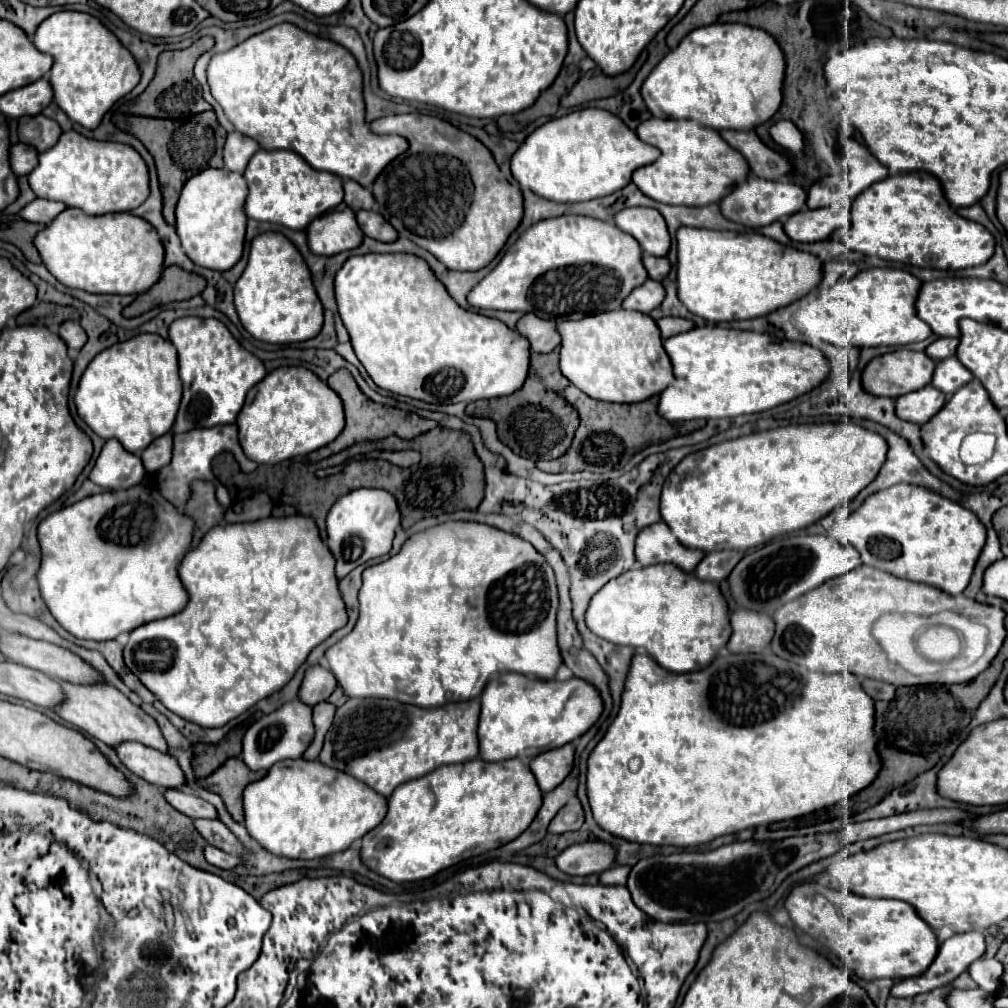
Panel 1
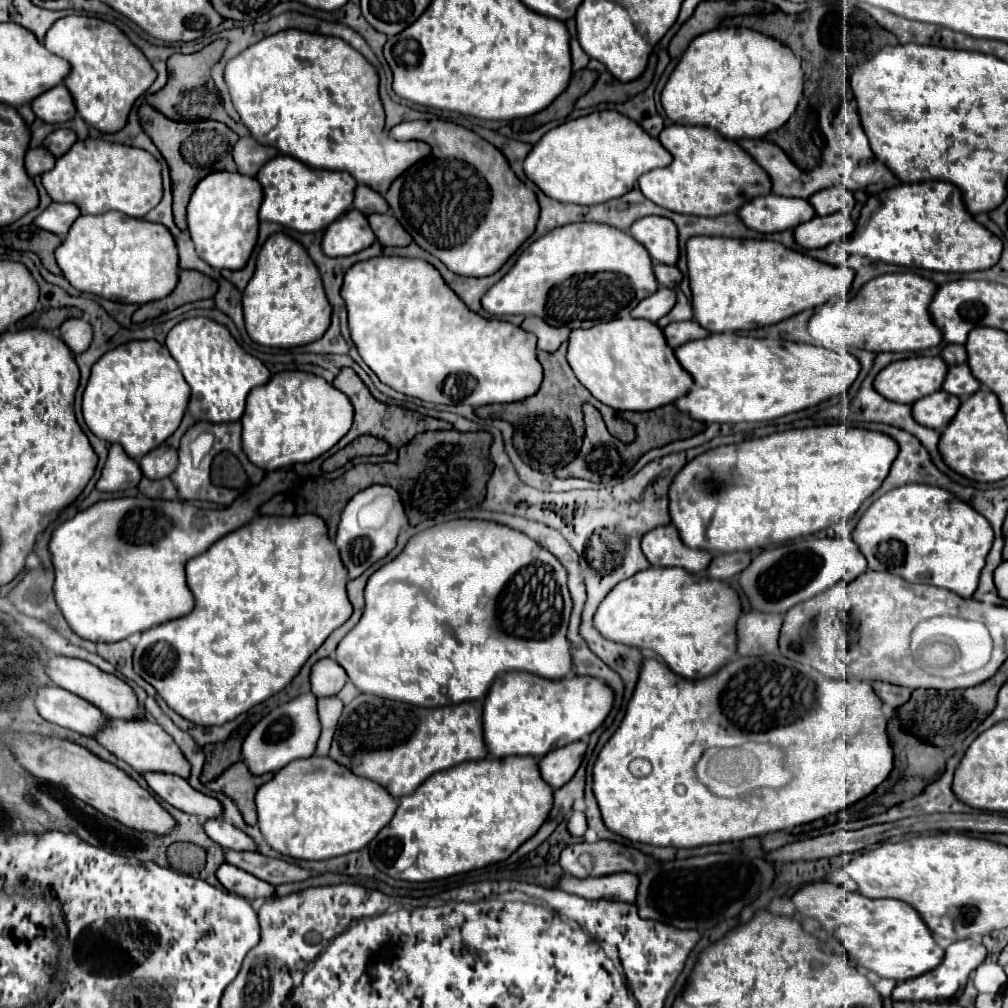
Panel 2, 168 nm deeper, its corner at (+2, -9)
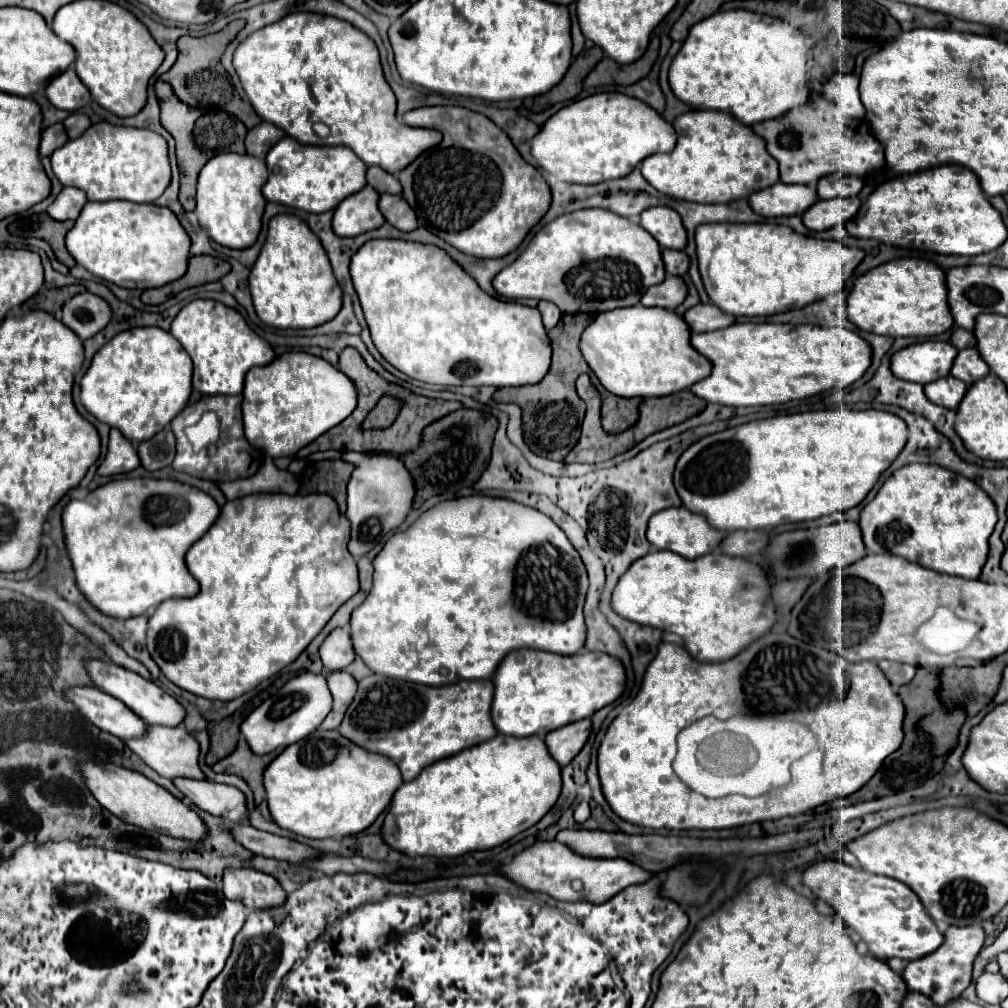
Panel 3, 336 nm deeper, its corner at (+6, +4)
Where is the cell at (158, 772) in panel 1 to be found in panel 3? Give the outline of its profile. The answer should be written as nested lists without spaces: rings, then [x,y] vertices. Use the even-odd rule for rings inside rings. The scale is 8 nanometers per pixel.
[[[173,778],[171,782],[197,808],[213,816],[221,816],[233,824],[247,822],[245,796],[235,786],[217,784],[209,780],[193,780],[193,778]]]

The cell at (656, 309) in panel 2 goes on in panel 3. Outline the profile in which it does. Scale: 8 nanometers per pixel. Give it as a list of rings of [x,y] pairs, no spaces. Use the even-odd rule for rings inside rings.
[[[665,276],[665,280],[661,284],[651,286],[643,298],[641,304],[643,306],[659,306],[665,310],[673,310],[675,306],[679,306],[687,296],[687,286],[679,276]]]

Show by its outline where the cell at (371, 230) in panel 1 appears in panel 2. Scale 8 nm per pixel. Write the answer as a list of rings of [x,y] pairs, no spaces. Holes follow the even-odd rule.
[[[373,213],[373,215],[369,215],[369,225],[375,231],[381,245],[405,247],[405,245],[409,245],[413,241],[411,235],[405,233],[401,223],[397,223],[397,219],[393,219],[393,215]]]

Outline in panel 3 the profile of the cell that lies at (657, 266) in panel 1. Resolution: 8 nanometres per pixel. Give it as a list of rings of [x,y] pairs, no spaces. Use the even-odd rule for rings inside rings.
[[[663,250],[663,262],[665,262],[665,270],[667,274],[675,274],[675,276],[683,276],[689,268],[689,258],[685,252],[679,250]]]

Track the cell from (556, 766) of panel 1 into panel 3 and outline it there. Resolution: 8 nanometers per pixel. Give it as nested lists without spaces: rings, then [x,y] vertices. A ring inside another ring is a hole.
[[[589,718],[549,732],[545,738],[545,744],[547,744],[551,758],[559,766],[567,766],[579,754],[583,744],[587,742],[589,732],[591,732],[591,720]]]

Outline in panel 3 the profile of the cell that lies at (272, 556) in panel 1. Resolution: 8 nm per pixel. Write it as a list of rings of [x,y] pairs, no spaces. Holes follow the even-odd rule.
[[[251,494],[239,500],[231,500],[223,506],[221,516],[217,522],[207,530],[207,534],[197,540],[189,552],[187,552],[187,568],[195,576],[195,580],[201,584],[201,590],[197,596],[191,600],[167,600],[161,602],[155,610],[155,614],[149,618],[147,626],[147,650],[155,664],[161,668],[161,672],[171,680],[175,686],[195,694],[203,696],[207,700],[221,700],[229,702],[239,698],[241,694],[253,690],[257,684],[263,680],[271,678],[279,670],[283,670],[287,664],[291,664],[305,648],[307,644],[321,632],[321,628],[329,622],[329,618],[335,614],[335,610],[345,604],[357,590],[359,590],[359,580],[357,580],[357,564],[353,556],[347,552],[347,542],[349,542],[349,522],[345,522],[345,516],[339,512],[335,500],[325,494],[309,494],[309,496],[289,496],[289,494]]]

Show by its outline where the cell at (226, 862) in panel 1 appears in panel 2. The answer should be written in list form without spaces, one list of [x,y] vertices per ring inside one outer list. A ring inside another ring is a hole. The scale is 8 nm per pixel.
[[[223,863],[217,871],[217,879],[229,893],[237,893],[243,899],[271,899],[275,895],[275,887],[269,885],[267,881],[261,881],[253,877],[251,873],[245,873],[237,869],[235,865]]]

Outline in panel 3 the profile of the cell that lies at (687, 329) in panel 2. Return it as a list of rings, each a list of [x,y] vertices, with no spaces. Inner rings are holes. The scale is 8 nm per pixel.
[[[697,304],[697,306],[689,308],[683,314],[683,320],[687,322],[687,326],[689,326],[689,330],[693,334],[697,334],[697,332],[711,332],[711,330],[725,328],[725,326],[729,326],[729,324],[735,322],[733,316],[723,314],[713,304]]]

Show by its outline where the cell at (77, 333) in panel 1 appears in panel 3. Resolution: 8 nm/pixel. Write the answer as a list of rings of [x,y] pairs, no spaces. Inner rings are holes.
[[[91,292],[77,294],[63,306],[63,324],[71,328],[81,340],[87,340],[103,330],[109,318],[109,304]]]

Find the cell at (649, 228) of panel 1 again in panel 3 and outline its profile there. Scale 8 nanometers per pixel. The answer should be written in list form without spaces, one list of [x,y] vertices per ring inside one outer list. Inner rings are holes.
[[[647,208],[639,216],[641,226],[659,242],[661,248],[683,250],[687,244],[687,234],[681,224],[679,214],[673,208]]]

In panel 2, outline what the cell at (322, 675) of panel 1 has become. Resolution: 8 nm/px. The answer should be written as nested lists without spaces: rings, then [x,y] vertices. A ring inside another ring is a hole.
[[[325,657],[317,661],[311,669],[311,691],[317,697],[335,695],[341,691],[345,683],[347,683],[345,669],[333,657]]]

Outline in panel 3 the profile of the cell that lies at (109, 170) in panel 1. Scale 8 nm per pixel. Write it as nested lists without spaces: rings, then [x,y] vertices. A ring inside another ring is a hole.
[[[107,122],[91,124],[79,138],[57,148],[51,154],[51,168],[63,186],[81,188],[89,202],[153,202],[171,182],[167,142],[159,134],[143,128],[113,126]]]

